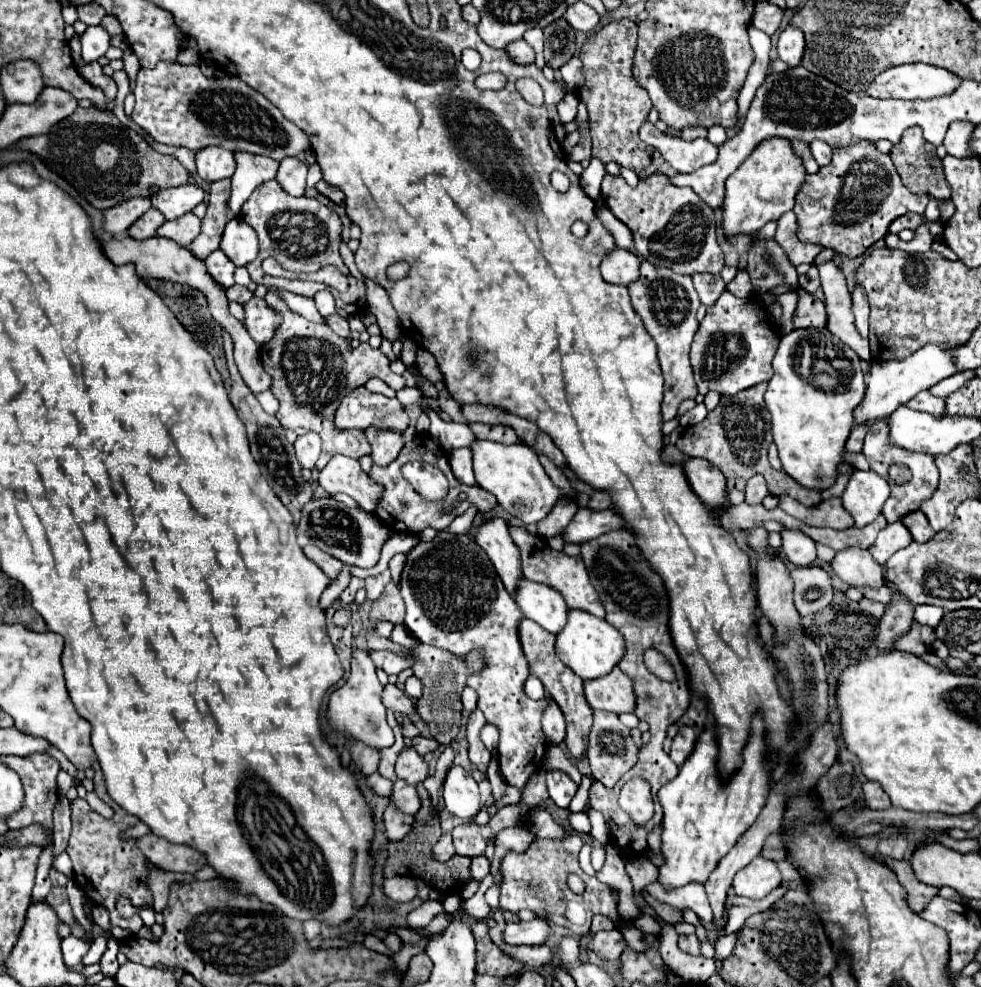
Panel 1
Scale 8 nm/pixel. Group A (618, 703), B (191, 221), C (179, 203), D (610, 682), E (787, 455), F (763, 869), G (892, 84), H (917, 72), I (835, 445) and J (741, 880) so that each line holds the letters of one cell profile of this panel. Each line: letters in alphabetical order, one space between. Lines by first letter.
A D
B
C
E I
F J
G H

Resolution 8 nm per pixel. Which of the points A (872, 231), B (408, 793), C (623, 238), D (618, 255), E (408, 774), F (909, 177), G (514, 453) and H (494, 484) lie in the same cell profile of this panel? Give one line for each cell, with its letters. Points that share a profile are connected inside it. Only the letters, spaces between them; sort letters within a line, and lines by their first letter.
A
B
C
D
E
F
G H

